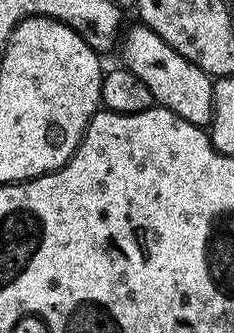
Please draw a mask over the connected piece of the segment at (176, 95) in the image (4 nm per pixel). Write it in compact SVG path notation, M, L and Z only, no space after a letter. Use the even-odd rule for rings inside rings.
M133 24L132 30L125 32L122 37L122 49L124 45L123 68L134 71L146 87L150 87L150 95L157 106L174 111L182 119L201 127L211 126L212 123L212 82L213 78L207 73L194 67L190 59L182 59L170 43L162 43L154 31L150 31L145 25Z

